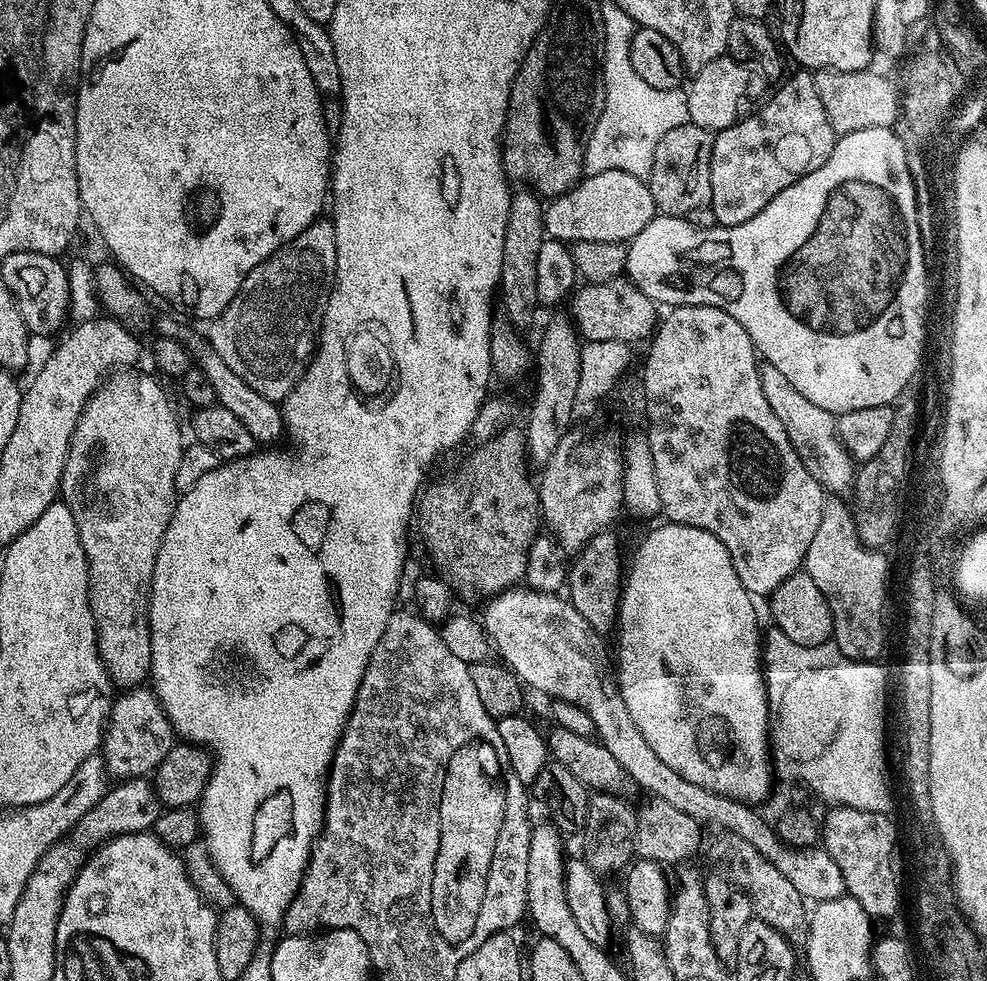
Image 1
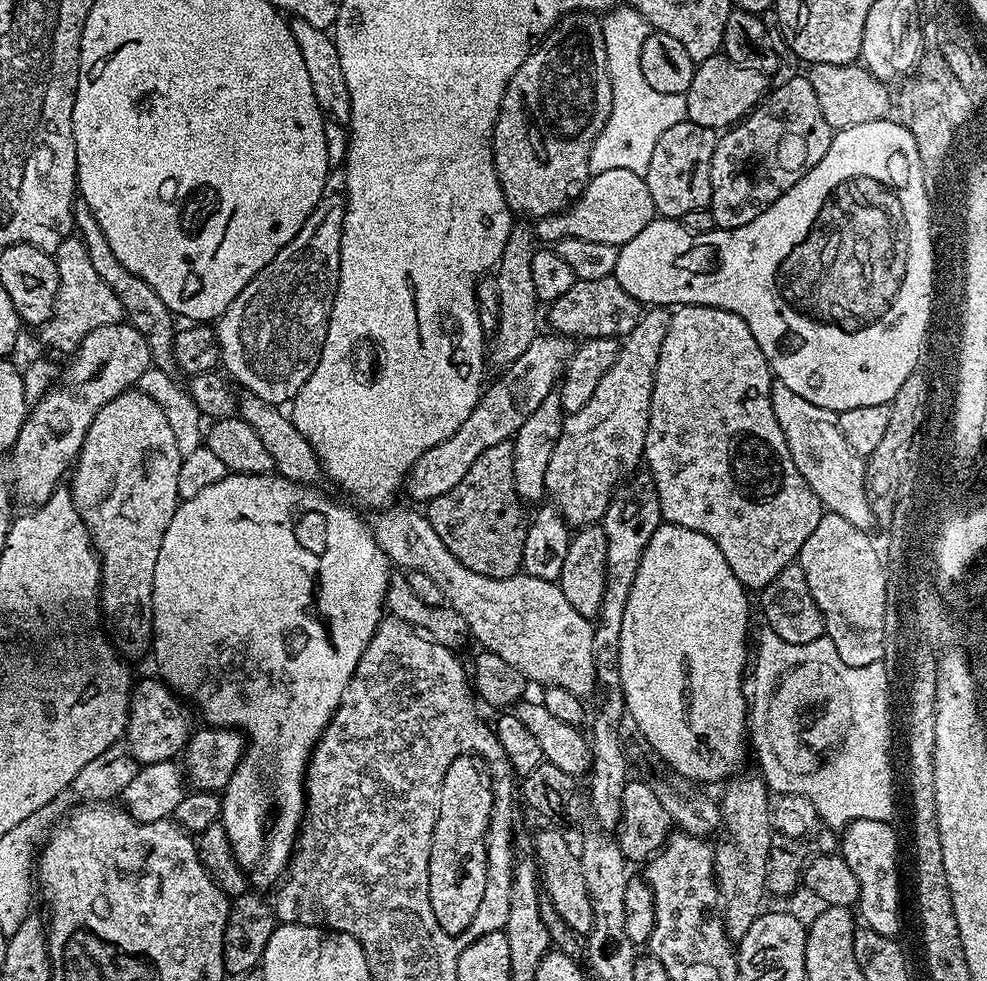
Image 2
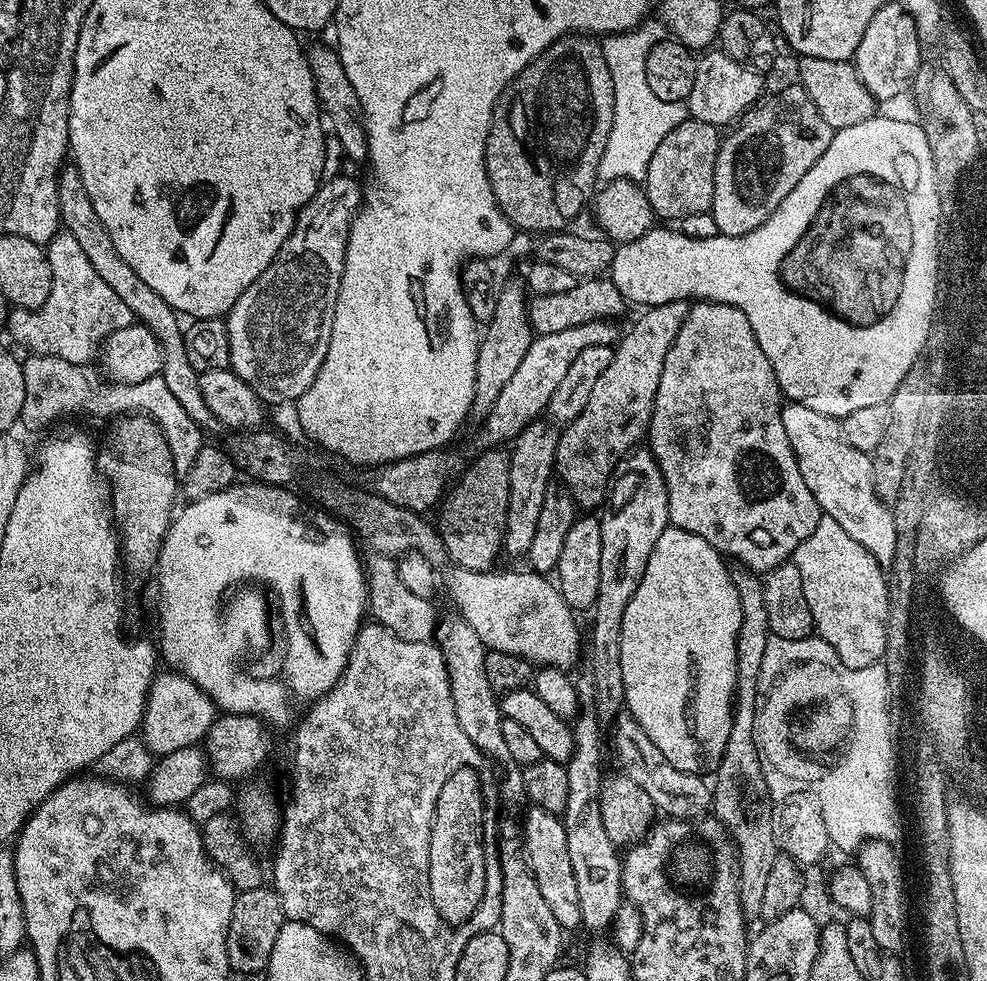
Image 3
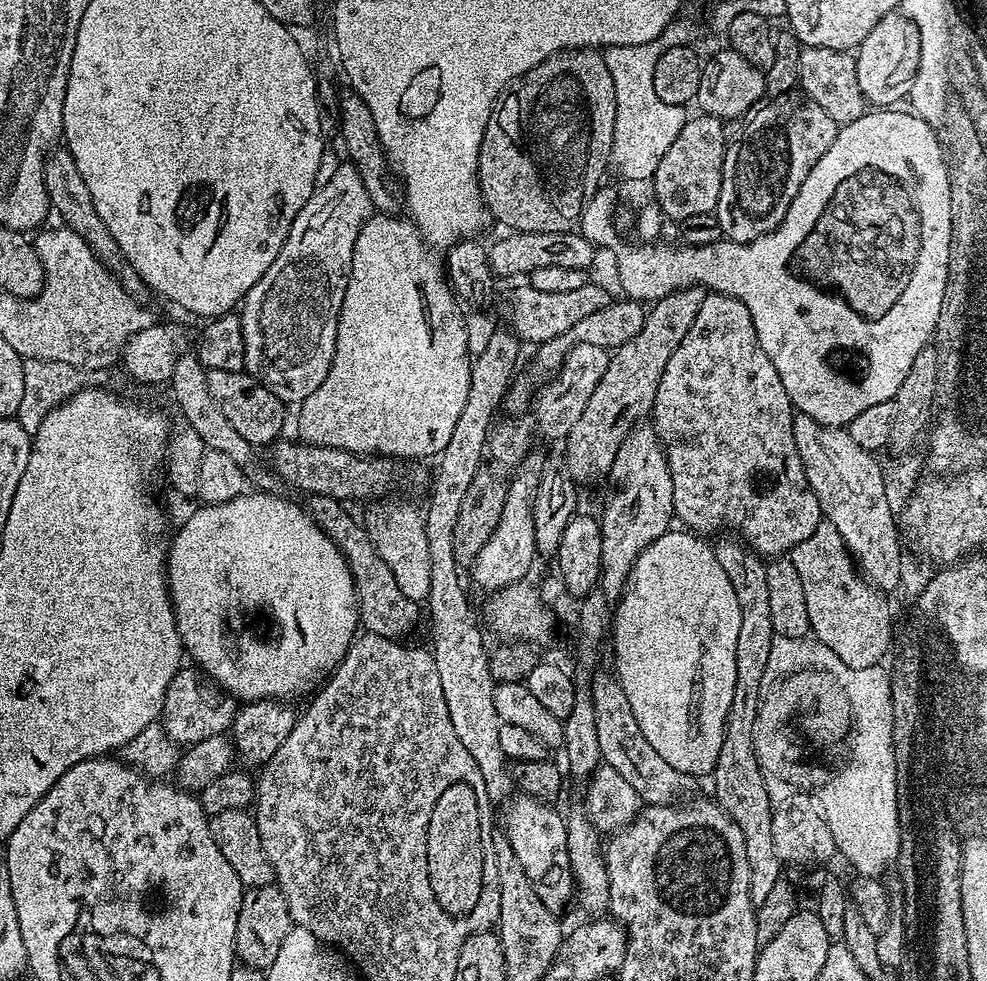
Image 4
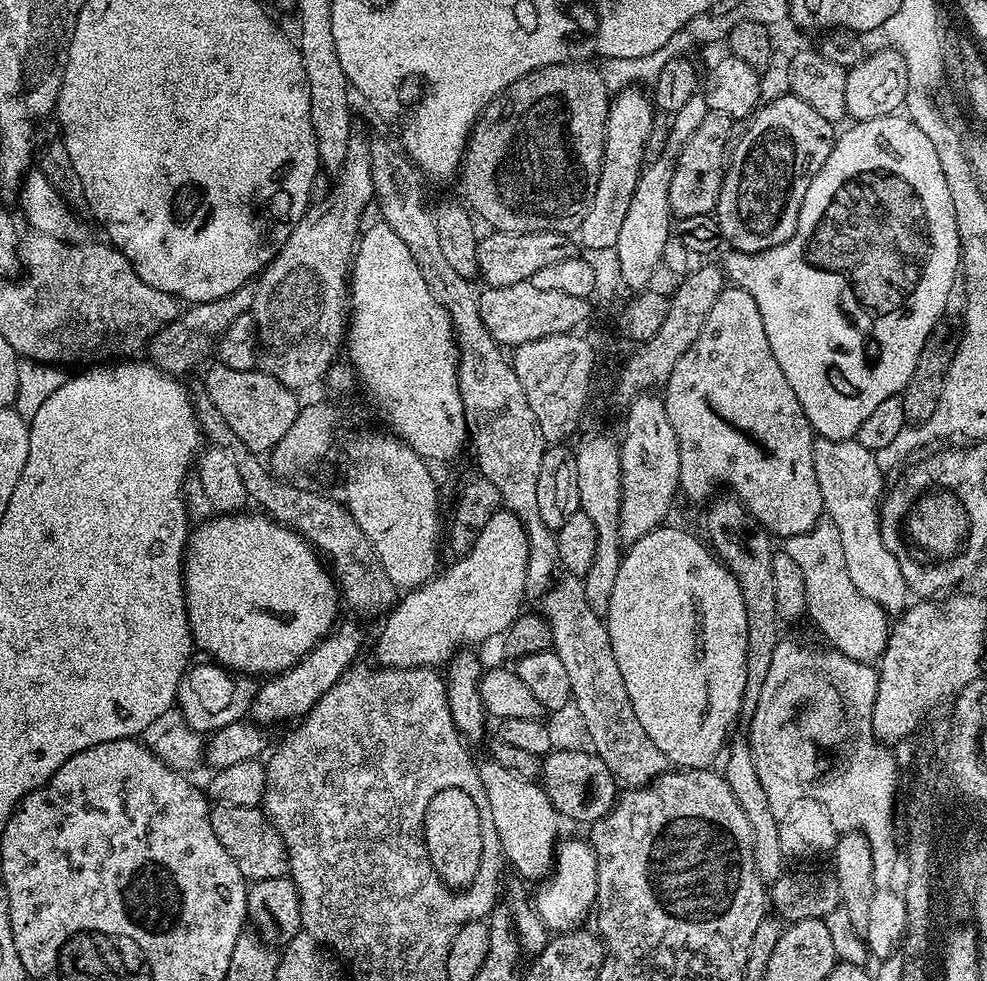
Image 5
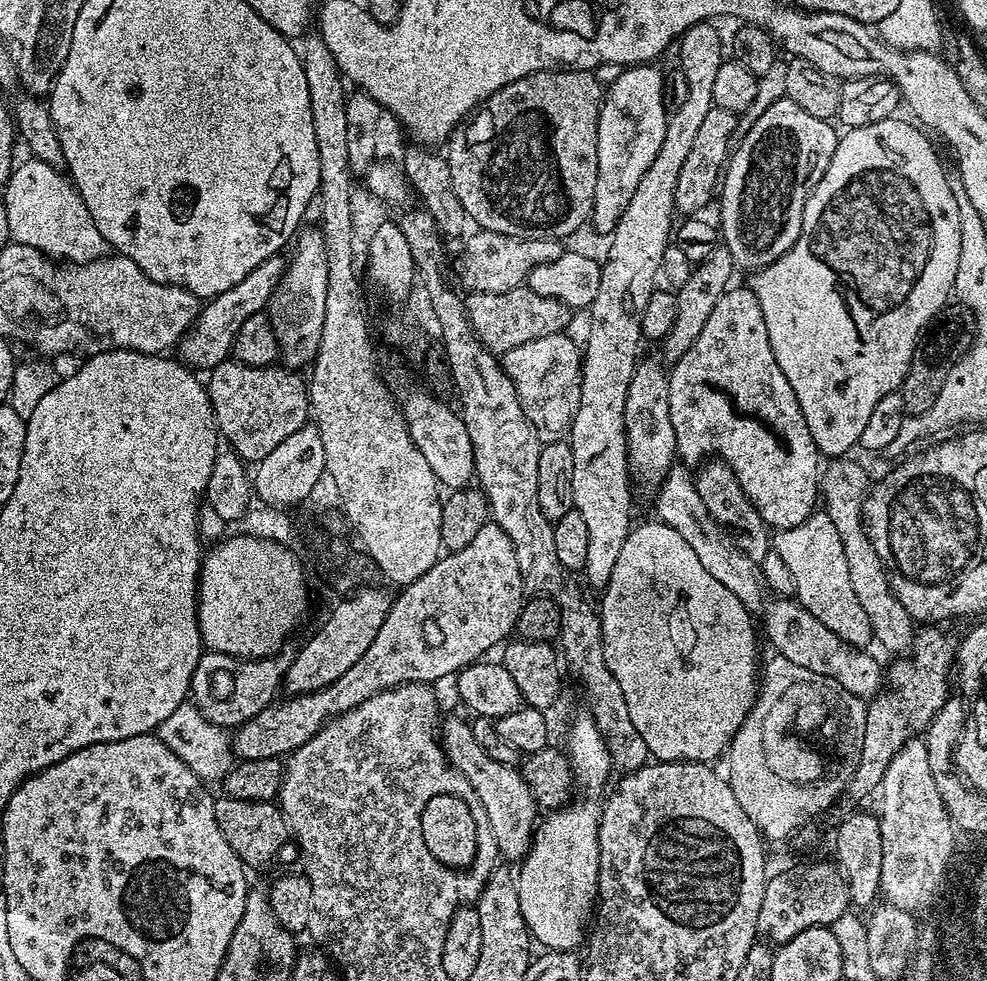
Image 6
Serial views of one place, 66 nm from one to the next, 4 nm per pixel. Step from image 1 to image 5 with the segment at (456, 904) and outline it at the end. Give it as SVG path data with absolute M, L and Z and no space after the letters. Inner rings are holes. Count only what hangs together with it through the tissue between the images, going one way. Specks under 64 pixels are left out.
M457 788L438 790L438 794L430 798L430 806L426 806L424 841L430 862L441 882L453 890L467 889L474 882L474 874L478 874L478 862L482 862L484 853L482 820L474 799Z

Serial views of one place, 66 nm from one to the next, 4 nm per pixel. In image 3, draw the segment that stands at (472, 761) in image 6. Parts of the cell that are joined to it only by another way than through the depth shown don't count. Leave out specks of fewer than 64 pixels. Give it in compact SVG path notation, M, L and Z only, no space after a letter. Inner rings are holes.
M535 806L529 807L523 816L523 837L524 850L528 857L529 866L531 866L534 878L537 879L539 892L546 903L550 906L550 911L554 918L560 923L564 930L569 928L581 927L580 907L578 906L578 881L574 878L574 866L570 866L570 850L566 846L566 830L564 829L563 819L557 813L548 812L545 808Z

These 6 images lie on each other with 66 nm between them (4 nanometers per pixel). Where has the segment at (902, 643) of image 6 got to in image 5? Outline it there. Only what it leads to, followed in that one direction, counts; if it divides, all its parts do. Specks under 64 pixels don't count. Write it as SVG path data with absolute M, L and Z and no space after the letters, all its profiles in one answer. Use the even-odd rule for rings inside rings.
M817 437L812 444L812 465L821 491L823 513L836 525L842 541L846 570L856 590L876 602L890 616L898 616L907 607L909 597L901 566L882 541L880 478L868 450L854 438L834 441Z

